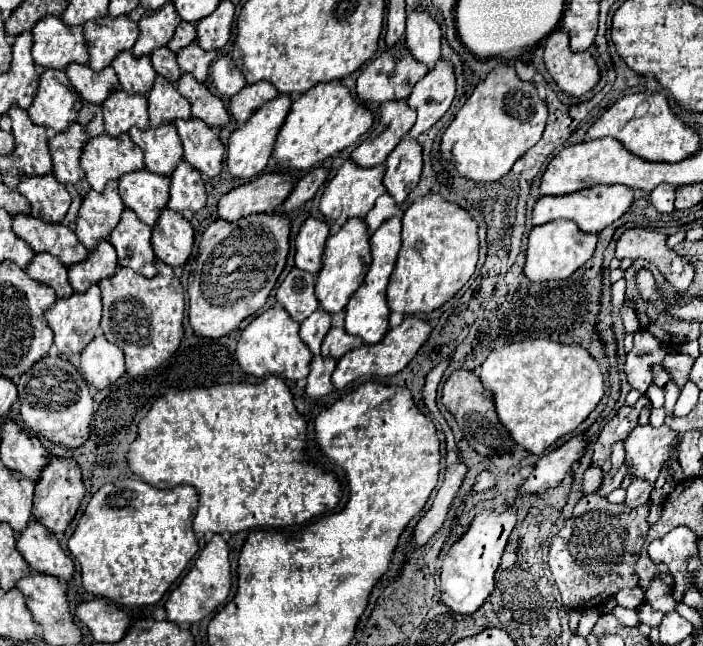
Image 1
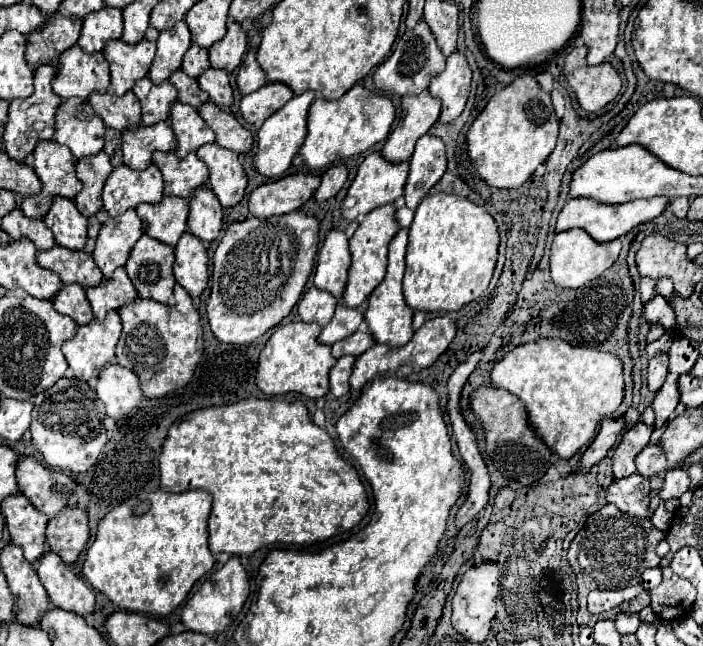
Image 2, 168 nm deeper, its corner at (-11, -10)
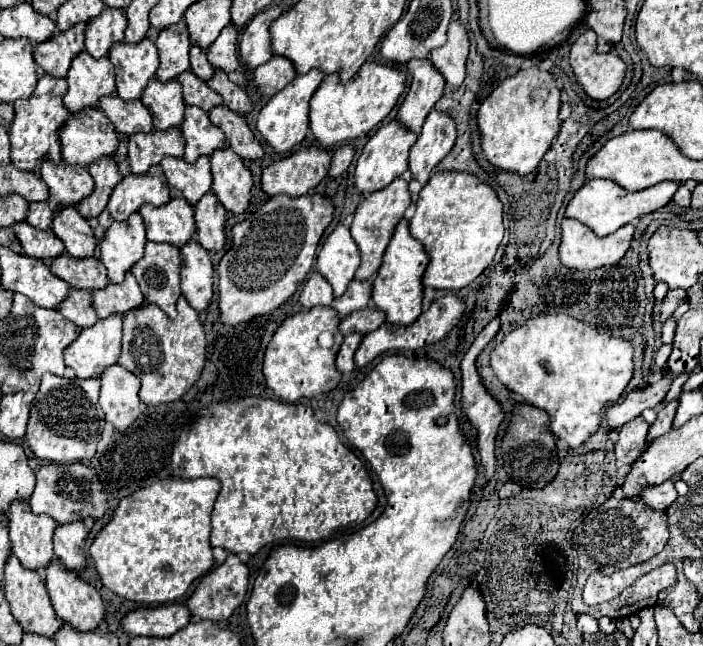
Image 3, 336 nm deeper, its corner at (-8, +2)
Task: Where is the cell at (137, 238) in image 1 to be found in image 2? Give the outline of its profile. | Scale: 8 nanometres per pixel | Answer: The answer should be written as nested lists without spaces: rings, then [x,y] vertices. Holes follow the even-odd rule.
[[[141,236],[127,260],[127,274],[141,298],[157,300],[167,306],[173,302],[173,248],[149,236]]]

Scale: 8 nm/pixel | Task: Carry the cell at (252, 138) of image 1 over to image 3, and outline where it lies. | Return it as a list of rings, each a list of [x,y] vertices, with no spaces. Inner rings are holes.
[[[312,70],[304,76],[296,76],[284,90],[280,90],[276,96],[268,100],[268,104],[260,110],[256,128],[262,134],[262,138],[278,152],[290,152],[296,144],[300,144],[308,132],[308,102],[314,90],[320,86],[324,74],[320,70]]]

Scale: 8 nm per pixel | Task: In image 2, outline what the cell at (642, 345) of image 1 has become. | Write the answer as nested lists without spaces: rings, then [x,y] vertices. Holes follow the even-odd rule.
[[[657,354],[655,358],[649,360],[647,368],[647,386],[651,392],[657,392],[667,376],[667,354]]]

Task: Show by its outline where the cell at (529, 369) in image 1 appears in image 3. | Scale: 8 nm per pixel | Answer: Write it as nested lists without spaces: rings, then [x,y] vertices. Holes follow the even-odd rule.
[[[548,314],[512,330],[490,354],[490,366],[508,390],[548,412],[556,438],[568,442],[570,448],[580,448],[600,426],[602,410],[616,402],[628,386],[632,346],[626,340],[596,332],[576,318]]]

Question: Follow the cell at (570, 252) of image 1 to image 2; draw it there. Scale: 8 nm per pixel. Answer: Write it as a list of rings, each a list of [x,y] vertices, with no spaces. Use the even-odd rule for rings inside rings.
[[[573,228],[555,234],[551,244],[551,278],[561,288],[581,288],[587,282],[599,278],[605,270],[609,270],[621,252],[621,238],[611,240],[607,244],[597,244],[585,230]]]

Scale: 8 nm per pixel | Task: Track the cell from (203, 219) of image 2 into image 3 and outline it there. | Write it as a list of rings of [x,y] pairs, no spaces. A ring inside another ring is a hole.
[[[208,192],[194,206],[196,240],[206,250],[220,250],[224,246],[224,220],[226,208],[216,200],[216,194]]]

